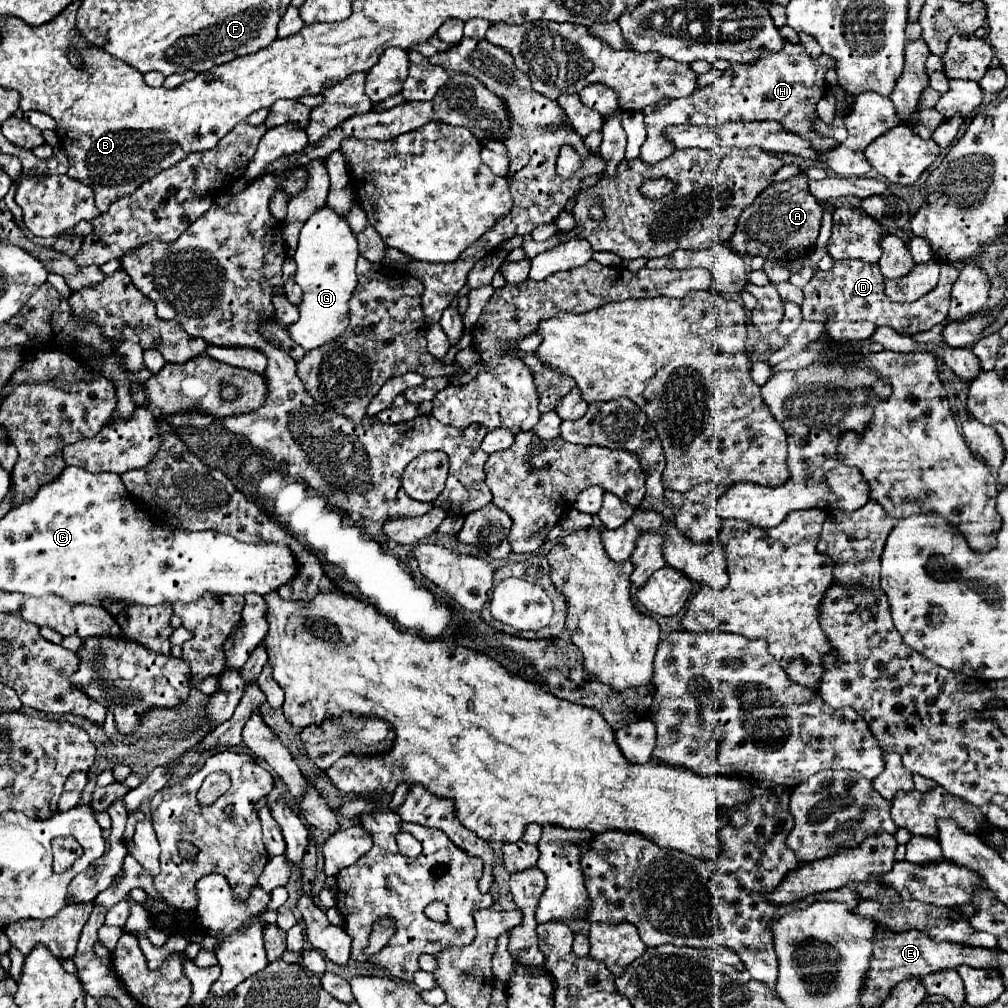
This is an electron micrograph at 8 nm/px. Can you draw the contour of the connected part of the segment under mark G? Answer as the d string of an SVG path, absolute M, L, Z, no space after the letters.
M328 206L316 210L300 230L296 262L296 284L304 290L300 304L300 320L288 328L290 338L304 350L320 348L344 332L350 320L350 296L358 284L356 278L358 242L348 222Z

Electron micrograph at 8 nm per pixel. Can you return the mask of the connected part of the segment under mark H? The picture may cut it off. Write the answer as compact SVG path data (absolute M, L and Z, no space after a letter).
M784 42L784 50L778 54L766 52L756 64L752 66L740 66L734 64L730 70L726 70L714 84L696 88L692 96L670 100L668 104L658 104L652 114L644 118L648 138L642 144L640 160L648 164L656 164L658 160L668 158L674 151L674 145L664 137L666 126L674 124L694 124L694 126L710 126L718 128L720 124L744 120L774 120L780 122L788 132L798 134L812 142L812 146L818 152L836 148L838 142L832 138L824 138L818 132L812 130L812 122L816 118L816 104L826 92L826 70L834 68L834 60L830 56L810 58L804 52L802 44L790 44Z

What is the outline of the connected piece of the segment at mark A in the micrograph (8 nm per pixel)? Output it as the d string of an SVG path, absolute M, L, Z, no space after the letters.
M800 174L794 180L770 184L760 196L760 204L748 206L732 236L732 246L738 254L746 256L764 256L764 258L784 258L808 254L814 248L814 242L822 224L822 206L808 190L808 176Z

